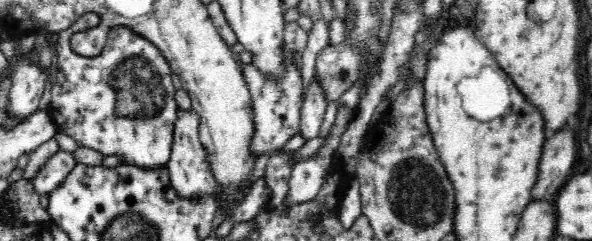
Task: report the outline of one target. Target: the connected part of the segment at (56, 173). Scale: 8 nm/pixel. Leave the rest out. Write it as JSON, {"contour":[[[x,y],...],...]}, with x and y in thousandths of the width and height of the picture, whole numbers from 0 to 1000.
{"contour":[[[106,627],[88,639],[74,672],[73,697],[68,697],[61,714],[61,730],[52,743],[54,780],[68,809],[83,809],[103,768],[103,755],[108,755],[125,689],[128,689],[128,664],[122,656],[122,639]]]}

